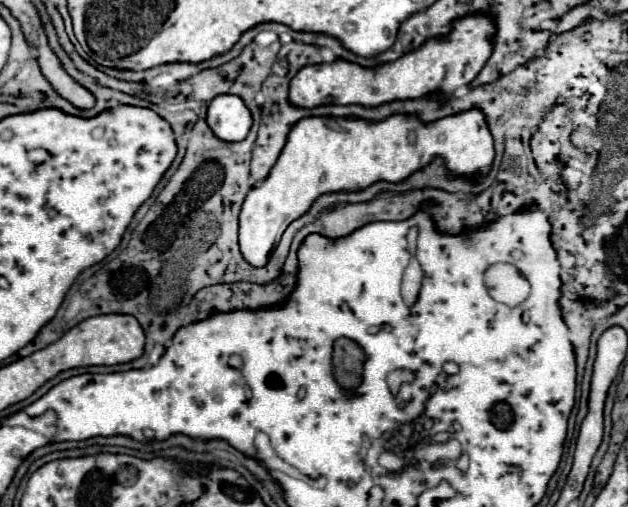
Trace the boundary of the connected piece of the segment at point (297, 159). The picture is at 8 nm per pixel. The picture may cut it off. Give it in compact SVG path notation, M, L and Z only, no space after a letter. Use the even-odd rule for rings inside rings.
M460 112L458 116L448 116L432 124L420 124L416 116L400 116L400 114L390 116L382 122L318 118L318 116L300 120L290 130L286 148L282 150L282 156L278 158L270 176L258 188L252 188L242 204L239 214L238 244L244 260L254 268L266 266L268 256L280 242L284 230L290 226L290 222L304 216L312 208L318 196L332 192L358 192L380 180L398 184L410 178L416 170L428 166L436 158L444 160L444 168L448 170L450 178L466 176L474 184L486 178L494 162L494 144L490 130L486 128L486 120L482 120L482 112Z

